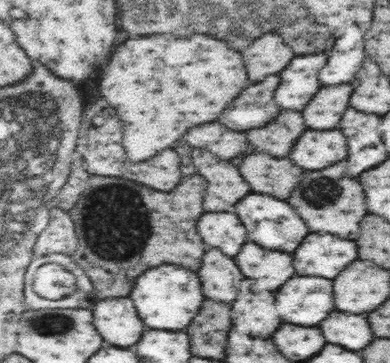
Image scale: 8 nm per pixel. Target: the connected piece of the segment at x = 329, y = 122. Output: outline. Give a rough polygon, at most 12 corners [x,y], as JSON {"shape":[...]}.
{"shape":[[351,85],[323,87],[301,111],[309,129],[335,129]]}

